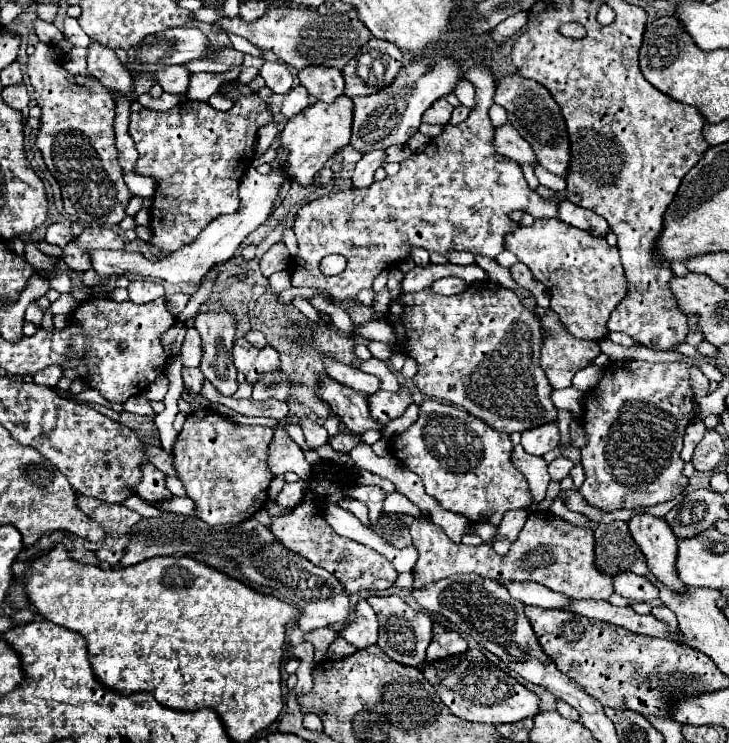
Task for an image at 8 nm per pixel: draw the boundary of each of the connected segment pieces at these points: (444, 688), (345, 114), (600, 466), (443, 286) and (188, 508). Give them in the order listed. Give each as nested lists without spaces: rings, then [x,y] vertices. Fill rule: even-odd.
[[[467,649],[457,657],[443,657],[441,661],[425,663],[423,671],[425,679],[433,683],[437,697],[459,719],[499,725],[533,717],[539,711],[539,697],[493,665],[479,649]]]
[[[345,95],[337,97],[335,103],[327,105],[317,101],[315,105],[309,105],[301,113],[293,115],[281,133],[281,147],[289,151],[287,161],[283,163],[283,171],[289,179],[295,179],[299,185],[307,187],[315,183],[315,175],[323,165],[345,145],[349,145],[351,137],[351,121],[353,121],[353,101]]]
[[[613,361],[609,367],[605,367],[601,381],[595,389],[591,389],[585,397],[585,413],[583,413],[583,427],[587,431],[587,447],[581,451],[581,463],[585,467],[585,483],[581,485],[579,493],[585,497],[585,501],[601,511],[615,511],[615,509],[645,509],[653,507],[657,503],[665,503],[681,495],[687,487],[687,477],[683,471],[683,461],[679,457],[683,447],[683,435],[689,425],[689,421],[695,417],[695,405],[693,405],[693,389],[689,385],[689,365],[687,363],[647,363],[647,361]]]
[[[445,277],[445,279],[439,279],[431,285],[431,289],[439,295],[457,295],[457,293],[463,293],[467,289],[467,283],[459,277]]]
[[[171,495],[169,501],[161,501],[161,505],[153,505],[161,511],[171,511],[171,513],[181,513],[181,515],[195,515],[195,507],[193,501],[189,497],[177,497]]]

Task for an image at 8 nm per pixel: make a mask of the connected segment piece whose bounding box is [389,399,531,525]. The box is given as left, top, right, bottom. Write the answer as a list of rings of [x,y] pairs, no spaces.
[[[429,399],[419,407],[417,421],[403,433],[389,439],[391,453],[413,473],[417,473],[425,485],[425,491],[447,511],[463,515],[471,523],[491,523],[499,525],[501,517],[509,509],[527,509],[531,505],[531,491],[521,471],[517,471],[511,463],[511,441],[507,433],[495,431],[485,425],[481,419],[457,409],[453,405],[445,405],[441,401]]]

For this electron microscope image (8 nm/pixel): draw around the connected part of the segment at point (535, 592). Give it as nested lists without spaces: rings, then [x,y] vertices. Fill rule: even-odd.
[[[503,583],[503,587],[507,587],[507,591],[515,599],[521,599],[521,603],[543,607],[543,609],[565,609],[565,603],[571,601],[561,593],[545,589],[543,585],[537,583]]]

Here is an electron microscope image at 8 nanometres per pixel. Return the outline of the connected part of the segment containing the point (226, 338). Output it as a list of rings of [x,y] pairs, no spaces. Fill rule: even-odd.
[[[211,309],[207,313],[199,313],[195,319],[195,329],[201,333],[203,339],[203,359],[199,369],[203,371],[205,379],[215,385],[221,395],[235,395],[237,391],[237,371],[233,365],[233,339],[235,339],[235,321],[233,315],[225,309]]]

